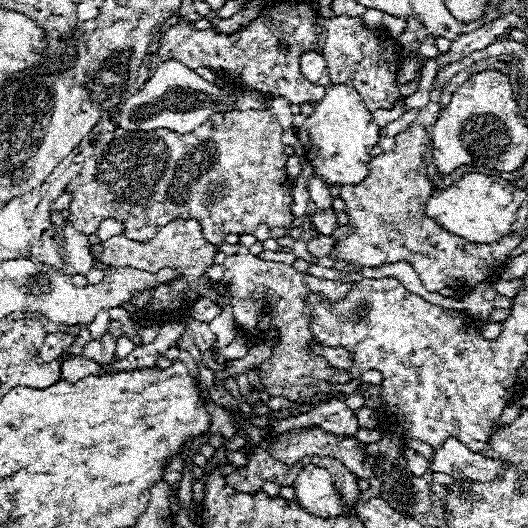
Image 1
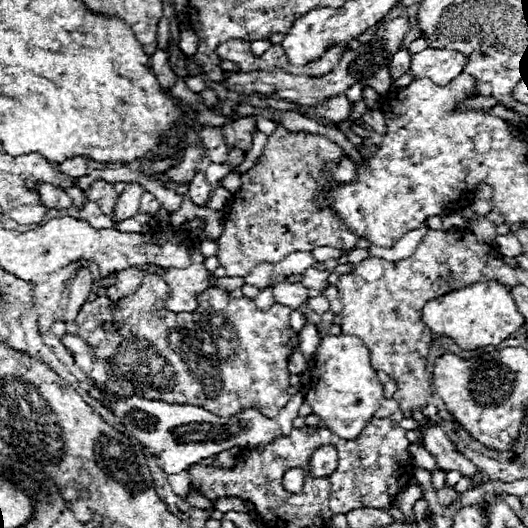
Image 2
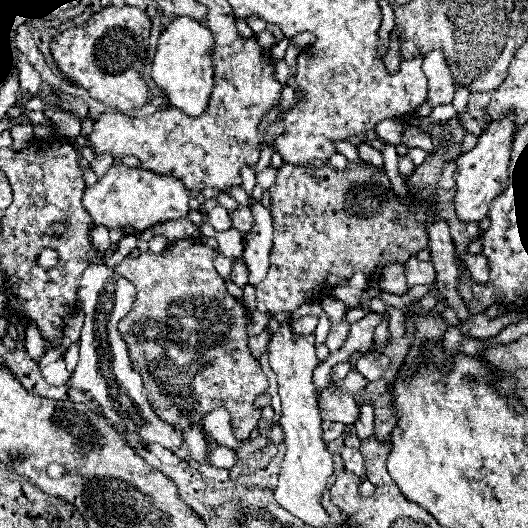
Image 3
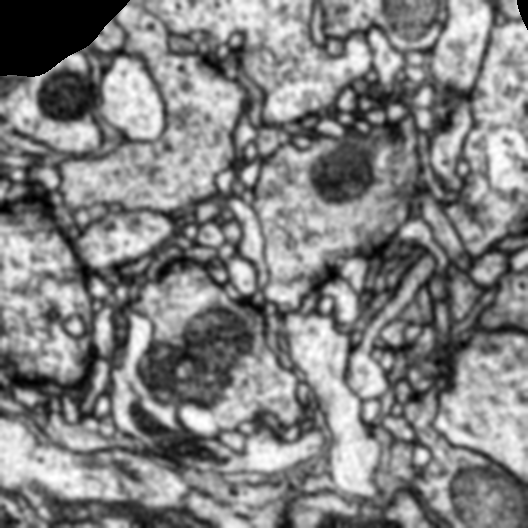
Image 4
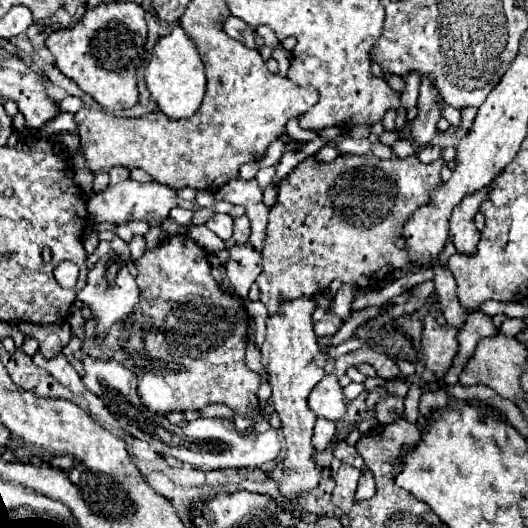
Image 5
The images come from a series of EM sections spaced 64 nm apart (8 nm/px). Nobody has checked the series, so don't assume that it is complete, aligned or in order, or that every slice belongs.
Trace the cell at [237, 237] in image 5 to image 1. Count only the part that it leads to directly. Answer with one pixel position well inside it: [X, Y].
[320, 246]

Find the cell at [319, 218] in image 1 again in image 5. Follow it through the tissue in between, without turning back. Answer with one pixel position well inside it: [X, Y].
[221, 225]

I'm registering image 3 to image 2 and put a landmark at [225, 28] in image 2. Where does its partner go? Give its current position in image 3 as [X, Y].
[503, 274]

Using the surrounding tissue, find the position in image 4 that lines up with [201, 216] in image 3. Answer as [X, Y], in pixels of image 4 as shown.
[191, 234]

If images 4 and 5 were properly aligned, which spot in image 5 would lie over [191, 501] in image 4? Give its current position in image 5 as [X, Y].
[131, 473]

